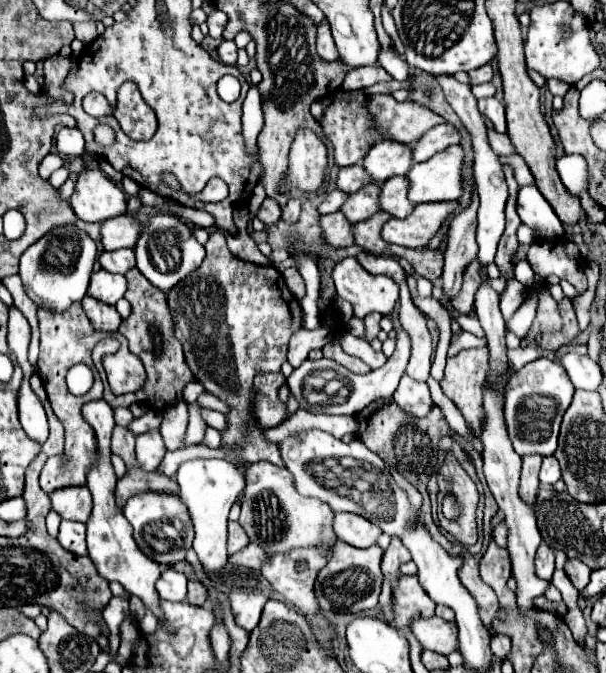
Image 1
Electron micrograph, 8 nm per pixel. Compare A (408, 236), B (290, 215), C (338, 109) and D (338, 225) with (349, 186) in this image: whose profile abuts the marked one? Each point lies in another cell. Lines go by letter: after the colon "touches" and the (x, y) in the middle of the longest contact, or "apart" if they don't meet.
A: apart
B: apart
C: touches (351, 164)
D: apart

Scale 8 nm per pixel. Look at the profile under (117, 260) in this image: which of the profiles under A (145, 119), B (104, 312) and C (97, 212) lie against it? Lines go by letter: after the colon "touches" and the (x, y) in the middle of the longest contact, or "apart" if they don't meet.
A: apart
B: apart
C: apart

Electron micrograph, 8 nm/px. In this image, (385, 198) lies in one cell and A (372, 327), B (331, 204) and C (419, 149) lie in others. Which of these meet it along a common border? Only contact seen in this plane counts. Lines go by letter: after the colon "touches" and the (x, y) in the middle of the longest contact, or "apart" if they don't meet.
A: apart
B: apart
C: apart

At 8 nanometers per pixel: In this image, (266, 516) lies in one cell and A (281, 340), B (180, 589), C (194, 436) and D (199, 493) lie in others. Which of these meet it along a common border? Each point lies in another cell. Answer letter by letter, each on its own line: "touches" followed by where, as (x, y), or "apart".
A: touches (268, 462)
B: apart
C: apart
D: touches (245, 482)

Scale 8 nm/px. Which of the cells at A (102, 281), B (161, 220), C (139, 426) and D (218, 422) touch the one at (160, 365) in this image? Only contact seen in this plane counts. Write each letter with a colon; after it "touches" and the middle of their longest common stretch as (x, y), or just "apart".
A: touches (126, 285)
B: touches (149, 280)
C: touches (152, 411)
D: apart

